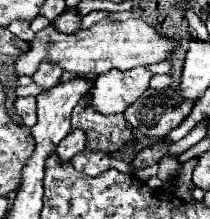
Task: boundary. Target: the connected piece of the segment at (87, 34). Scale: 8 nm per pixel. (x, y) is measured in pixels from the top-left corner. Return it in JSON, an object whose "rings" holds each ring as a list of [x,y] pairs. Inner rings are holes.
{"rings":[[[103,19],[95,23],[89,29],[81,29],[79,33],[65,35],[55,31],[53,25],[45,27],[35,35],[31,41],[31,49],[17,59],[17,73],[19,75],[33,75],[43,59],[51,59],[51,63],[57,63],[65,71],[75,71],[75,73],[107,73],[111,69],[119,71],[129,71],[139,65],[151,65],[159,63],[171,57],[173,51],[179,49],[177,41],[161,37],[151,25],[147,25],[141,19],[127,19],[123,23],[119,21],[109,21]]]}

